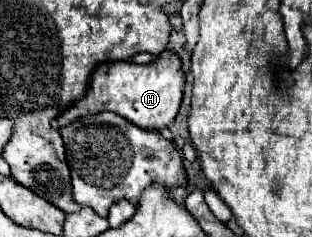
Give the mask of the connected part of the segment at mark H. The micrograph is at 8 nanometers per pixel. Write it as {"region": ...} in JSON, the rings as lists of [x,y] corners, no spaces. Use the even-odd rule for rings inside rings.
{"region":[[[168,51],[160,55],[160,61],[150,65],[136,65],[130,61],[102,63],[92,73],[86,97],[74,103],[64,115],[54,119],[52,125],[56,129],[62,129],[64,125],[70,125],[78,117],[90,117],[102,111],[112,111],[122,115],[126,121],[134,123],[136,127],[148,131],[160,131],[172,127],[176,113],[180,109],[182,89],[184,89],[184,73],[180,69],[180,59]]]}

